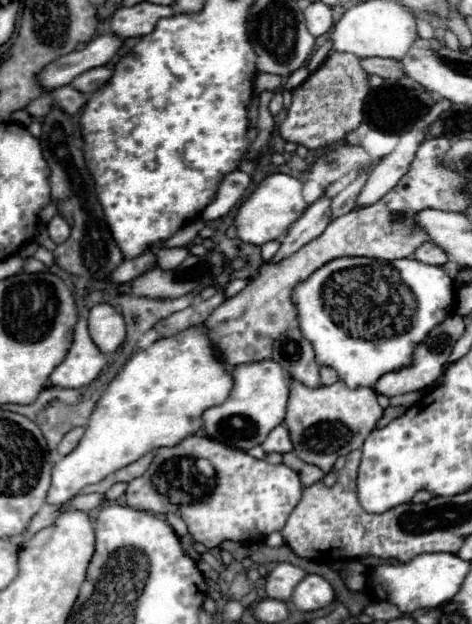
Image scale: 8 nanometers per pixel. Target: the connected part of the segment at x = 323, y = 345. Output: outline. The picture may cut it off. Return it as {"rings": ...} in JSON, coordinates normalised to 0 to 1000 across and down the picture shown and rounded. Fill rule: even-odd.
{"rings":[[[725,412],[678,428],[653,450],[623,463],[619,479],[631,492],[636,530],[669,559],[669,579],[712,591],[725,614],[742,623],[792,620],[826,595],[869,588],[877,559],[932,521],[966,492],[966,457],[936,428],[898,425],[877,415],[805,418],[784,412]]]}

